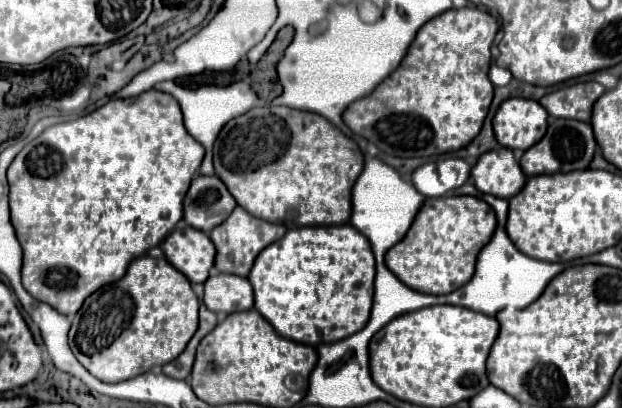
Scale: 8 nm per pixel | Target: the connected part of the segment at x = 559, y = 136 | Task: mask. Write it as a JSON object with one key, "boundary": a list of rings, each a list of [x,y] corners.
{"boundary":[[[553,120],[545,132],[545,136],[525,150],[521,156],[521,168],[527,176],[537,174],[555,174],[555,172],[571,172],[571,170],[585,170],[595,154],[595,138],[589,122],[579,120]]]}

